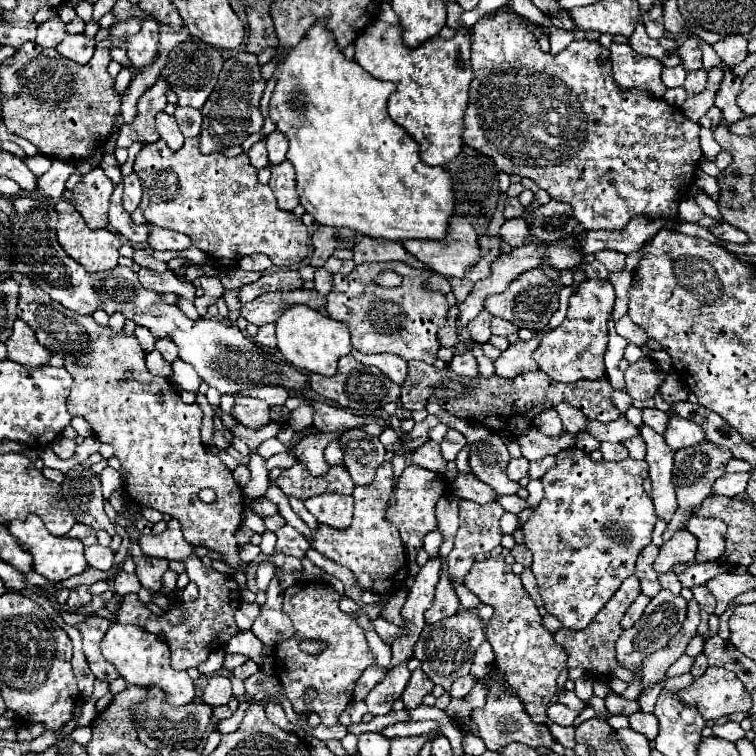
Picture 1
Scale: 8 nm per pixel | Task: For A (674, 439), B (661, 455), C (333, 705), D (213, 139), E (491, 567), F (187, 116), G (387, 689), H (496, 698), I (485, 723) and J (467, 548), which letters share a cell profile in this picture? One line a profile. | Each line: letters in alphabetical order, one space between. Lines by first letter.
A
B
C
D
E
F
G
H I
J

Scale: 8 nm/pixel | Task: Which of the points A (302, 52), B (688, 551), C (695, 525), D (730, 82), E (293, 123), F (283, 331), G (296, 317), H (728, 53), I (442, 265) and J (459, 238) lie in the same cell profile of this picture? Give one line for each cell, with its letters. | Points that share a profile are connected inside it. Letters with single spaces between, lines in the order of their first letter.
A E
B
C
D
F G
H
I J

